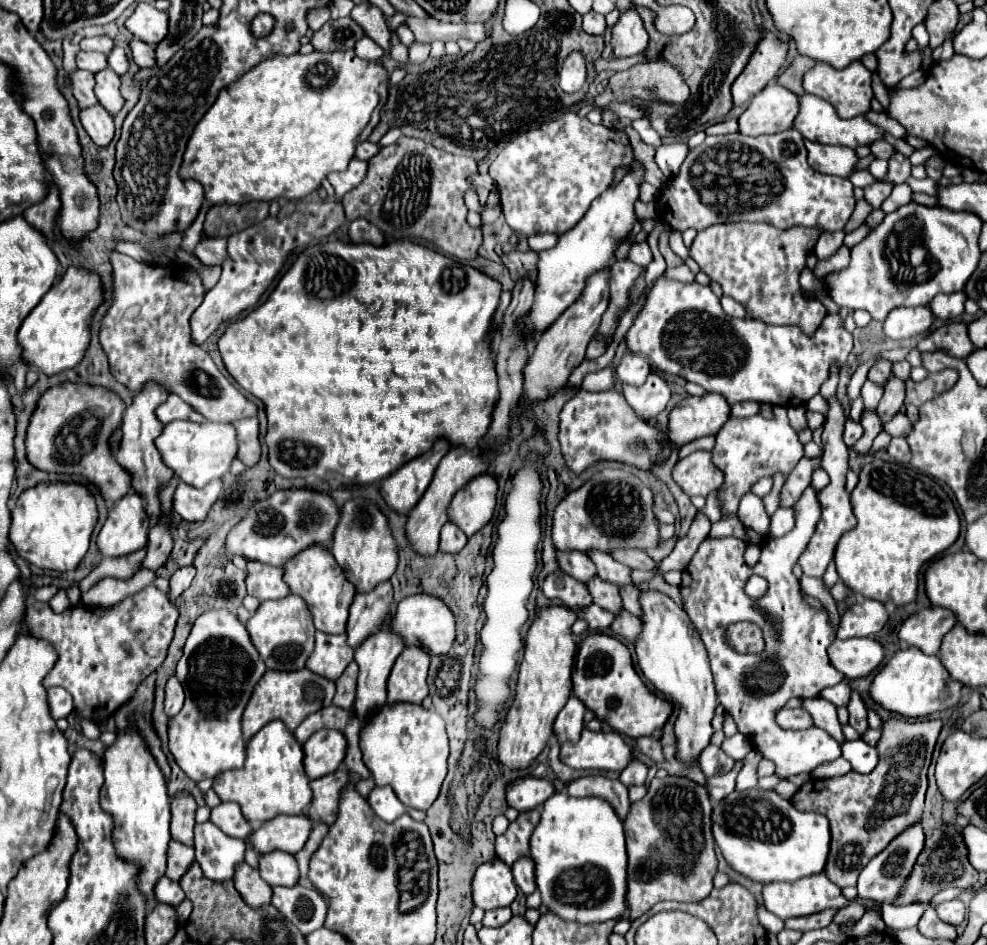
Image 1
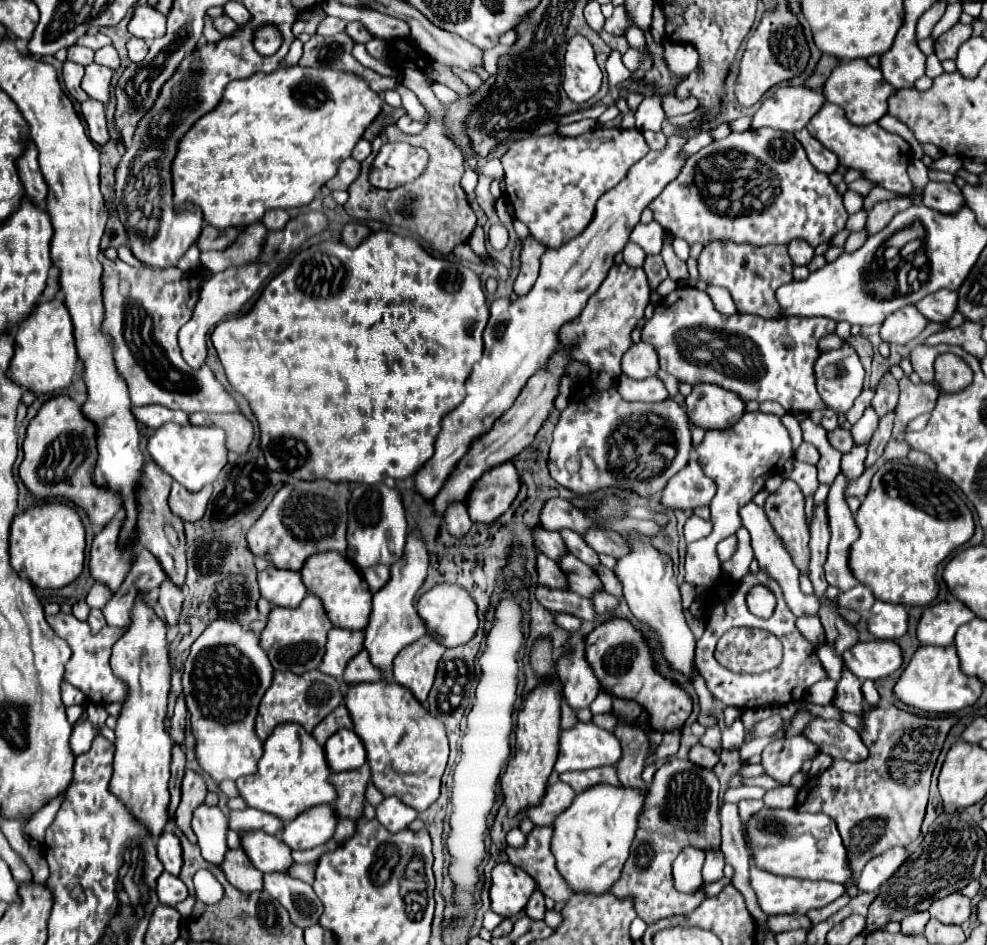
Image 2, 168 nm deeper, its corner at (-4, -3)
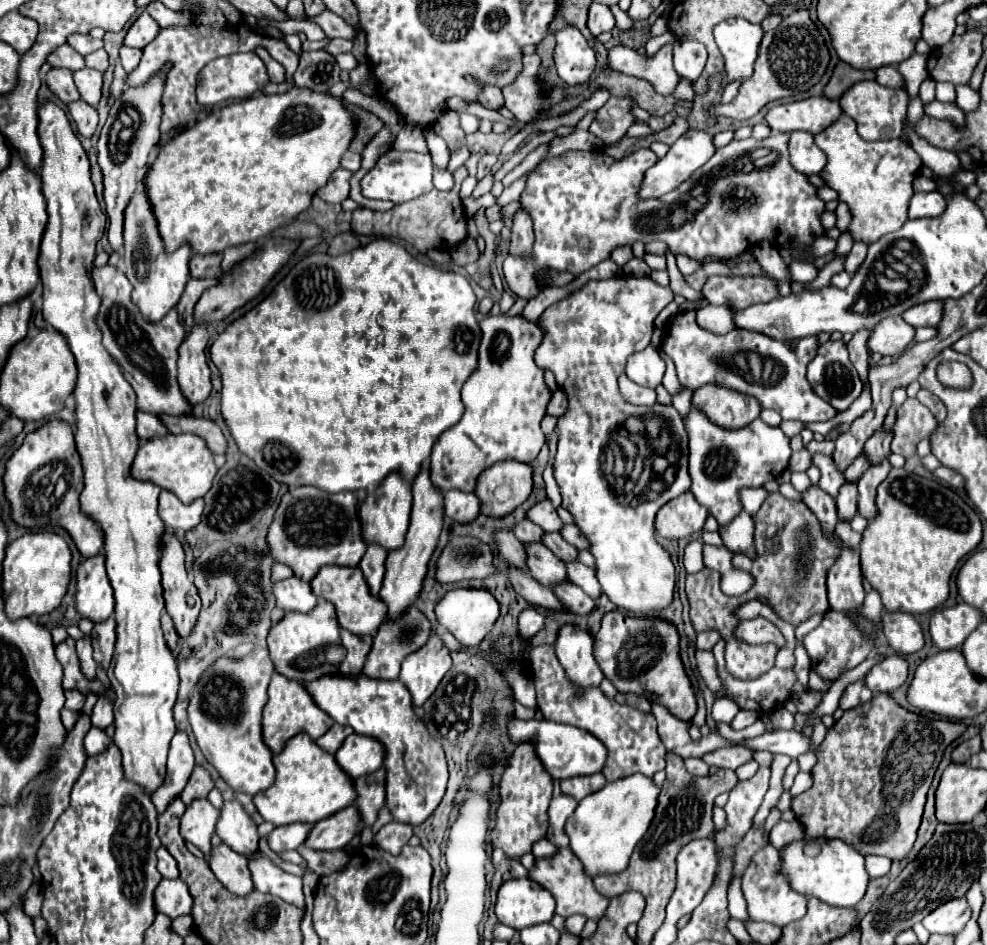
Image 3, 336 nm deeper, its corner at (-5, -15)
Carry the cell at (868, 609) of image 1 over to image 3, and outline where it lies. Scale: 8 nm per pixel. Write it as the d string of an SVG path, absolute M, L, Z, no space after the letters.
M884 613L884 635L896 653L916 653L924 647L924 633L918 619L910 613Z

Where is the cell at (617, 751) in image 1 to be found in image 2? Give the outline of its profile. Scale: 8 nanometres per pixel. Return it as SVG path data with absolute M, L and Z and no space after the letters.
M577 723L573 729L561 731L555 771L587 771L603 765L615 767L621 755L621 743L613 733L595 723Z

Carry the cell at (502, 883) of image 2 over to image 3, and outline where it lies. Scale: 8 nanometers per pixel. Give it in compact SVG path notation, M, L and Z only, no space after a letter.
M524 877L506 881L498 891L496 915L498 921L524 929L538 923L548 923L554 915L554 897L540 883Z

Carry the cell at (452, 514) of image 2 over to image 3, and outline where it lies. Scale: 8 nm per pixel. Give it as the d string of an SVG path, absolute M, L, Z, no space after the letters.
M450 489L444 495L444 511L446 517L458 521L458 523L468 523L472 519L476 519L476 515L480 513L480 499L476 497L476 493L464 493L458 489Z

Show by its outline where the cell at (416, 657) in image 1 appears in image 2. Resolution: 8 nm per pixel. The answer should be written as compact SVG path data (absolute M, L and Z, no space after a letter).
M431 635L407 645L393 663L395 683L407 687L415 699L423 703L431 691L437 663L443 653L445 647Z

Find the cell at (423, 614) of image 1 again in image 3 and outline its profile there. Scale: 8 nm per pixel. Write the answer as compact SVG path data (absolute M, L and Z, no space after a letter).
M456 587L450 589L442 601L436 605L436 617L440 621L440 625L446 625L446 629L464 645L480 645L482 639L490 633L492 625L496 623L500 615L500 605L494 599L494 595L486 589L472 589L472 587Z

